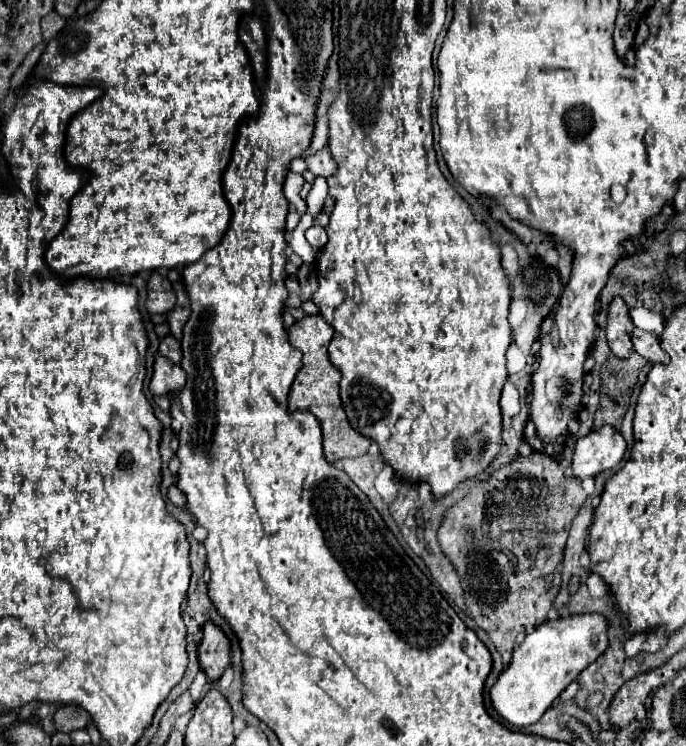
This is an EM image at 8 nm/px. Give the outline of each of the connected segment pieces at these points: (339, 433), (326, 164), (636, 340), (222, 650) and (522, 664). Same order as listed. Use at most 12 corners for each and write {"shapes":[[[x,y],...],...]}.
{"shapes":[[[320,315],[290,329],[302,351],[290,409],[316,415],[328,463],[368,453],[346,419],[340,371],[328,359],[334,329]],[[328,149],[308,155],[308,171],[330,177],[336,163]],[[634,329],[634,351],[650,363],[668,363],[656,333]],[[204,623],[198,661],[210,681],[230,665],[230,639]],[[602,615],[546,621],[490,689],[514,727],[536,723],[608,649]]]}

